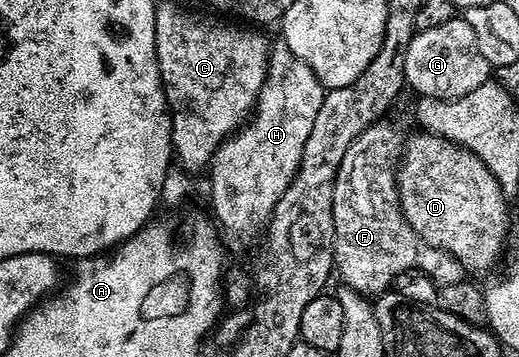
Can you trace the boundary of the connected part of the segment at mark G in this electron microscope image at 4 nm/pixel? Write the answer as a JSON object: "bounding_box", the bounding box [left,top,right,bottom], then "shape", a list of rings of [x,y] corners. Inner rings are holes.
{"bounding_box":[405,18,492,100],"shape":[[[456,18],[444,22],[442,26],[433,26],[433,30],[416,32],[409,42],[409,50],[405,50],[406,87],[412,88],[419,96],[447,100],[461,98],[482,83],[490,81],[492,76],[491,63],[485,58],[485,54],[481,54],[481,50],[477,50],[477,37],[474,36],[473,26],[469,26],[466,18]]]}

